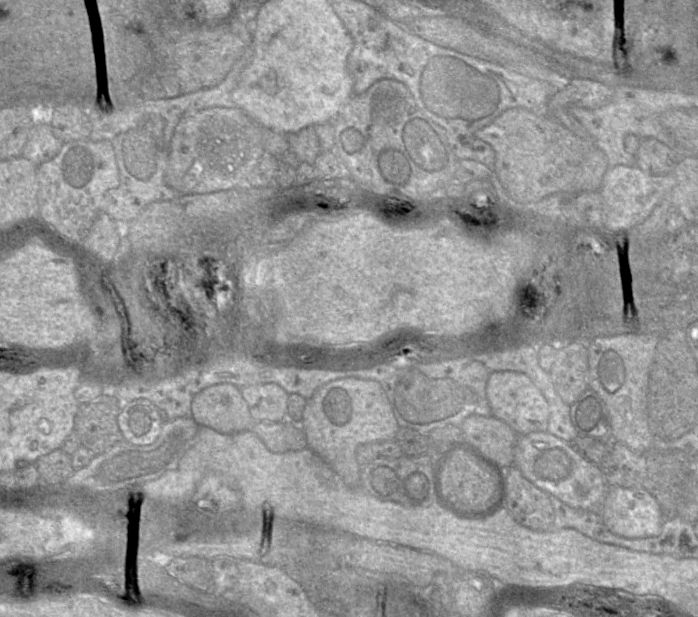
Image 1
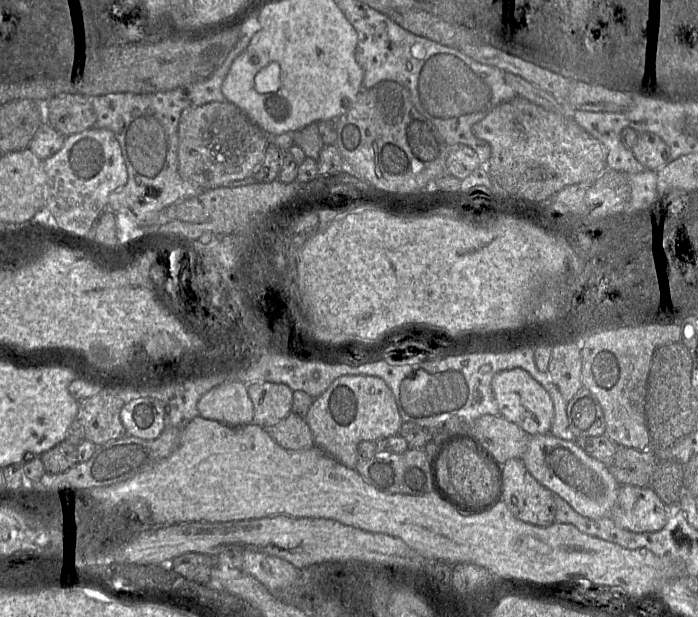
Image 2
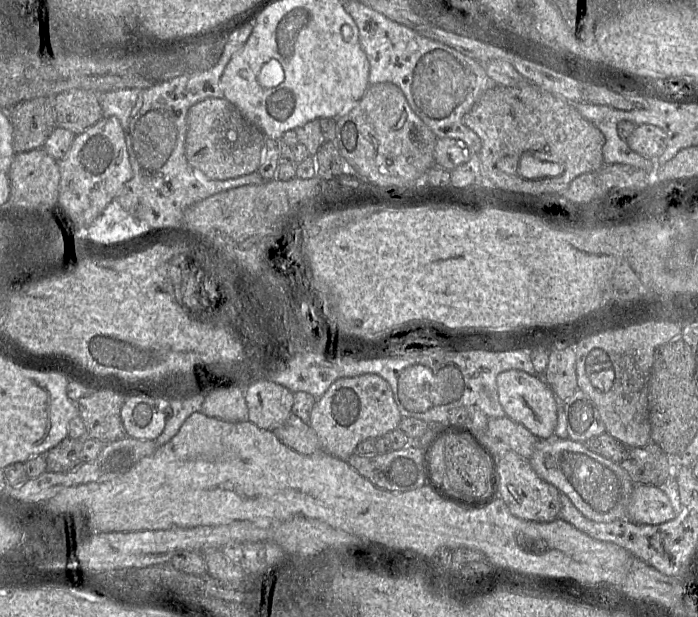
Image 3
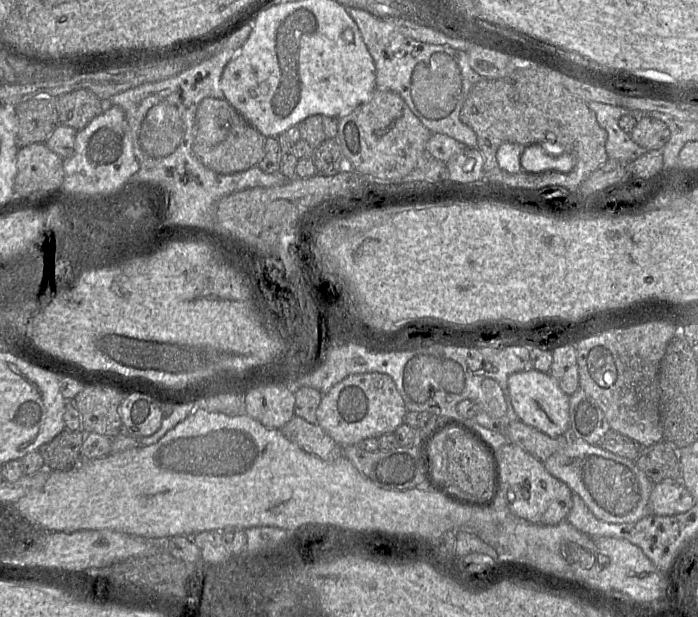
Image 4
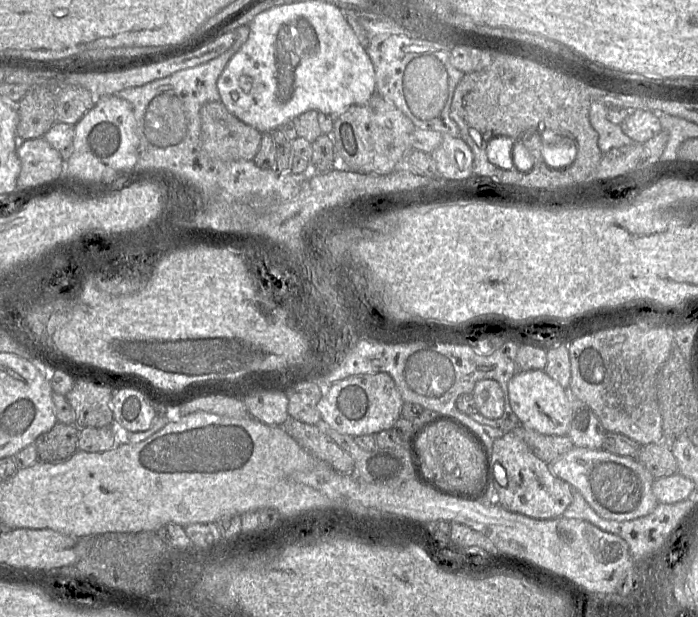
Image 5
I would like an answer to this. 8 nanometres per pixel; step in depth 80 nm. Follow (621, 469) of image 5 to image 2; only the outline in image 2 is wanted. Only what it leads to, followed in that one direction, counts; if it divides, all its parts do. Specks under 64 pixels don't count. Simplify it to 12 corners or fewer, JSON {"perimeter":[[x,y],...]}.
{"perimeter":[[531,436],[521,460],[590,519],[611,516],[620,484],[574,441]]}

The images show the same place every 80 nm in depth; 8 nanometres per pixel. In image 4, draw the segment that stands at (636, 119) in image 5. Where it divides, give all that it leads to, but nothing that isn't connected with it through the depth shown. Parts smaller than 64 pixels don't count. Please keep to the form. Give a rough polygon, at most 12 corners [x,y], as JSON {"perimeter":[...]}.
{"perimeter":[[639,116],[630,137],[646,151],[663,148],[670,130]]}

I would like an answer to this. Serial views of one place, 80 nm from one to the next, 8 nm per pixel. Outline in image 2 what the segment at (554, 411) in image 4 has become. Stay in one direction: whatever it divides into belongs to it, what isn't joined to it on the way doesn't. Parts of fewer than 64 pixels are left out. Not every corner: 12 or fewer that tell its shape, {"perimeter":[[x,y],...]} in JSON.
{"perimeter":[[523,369],[496,373],[500,415],[528,435],[550,432],[553,402]]}

